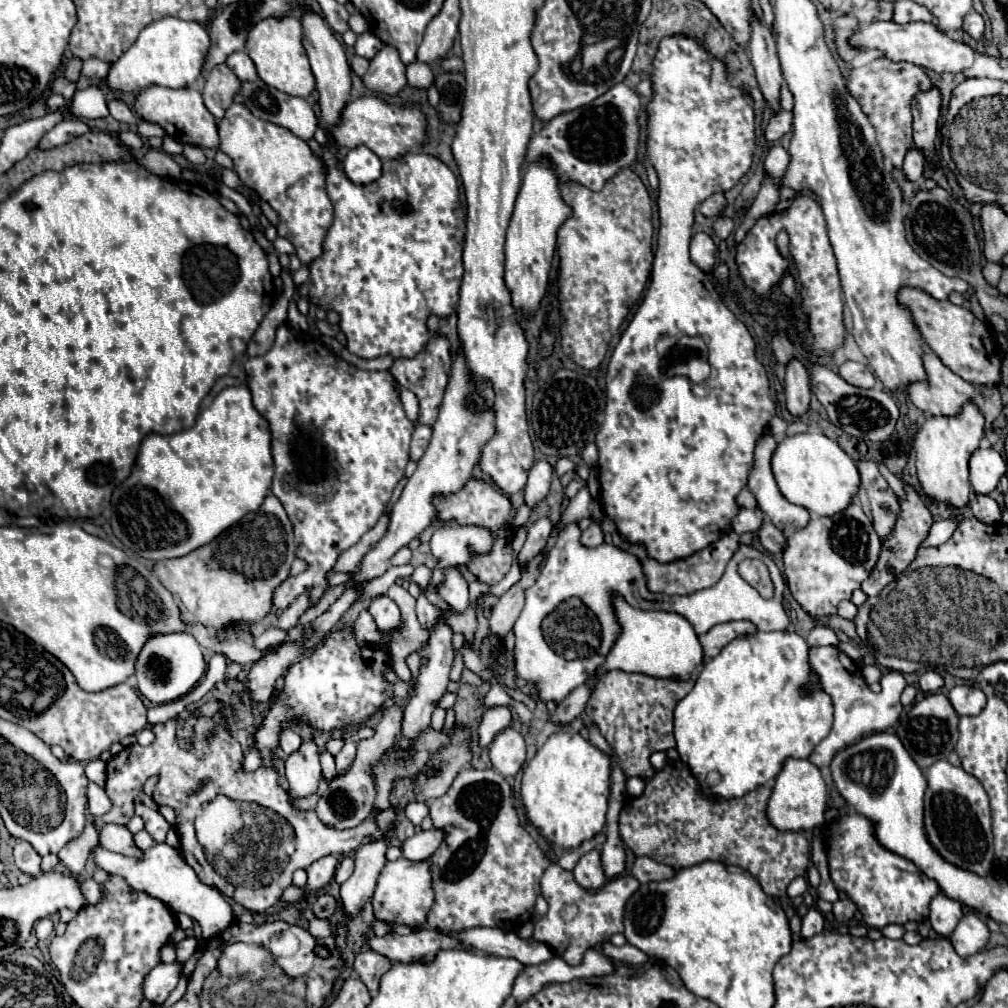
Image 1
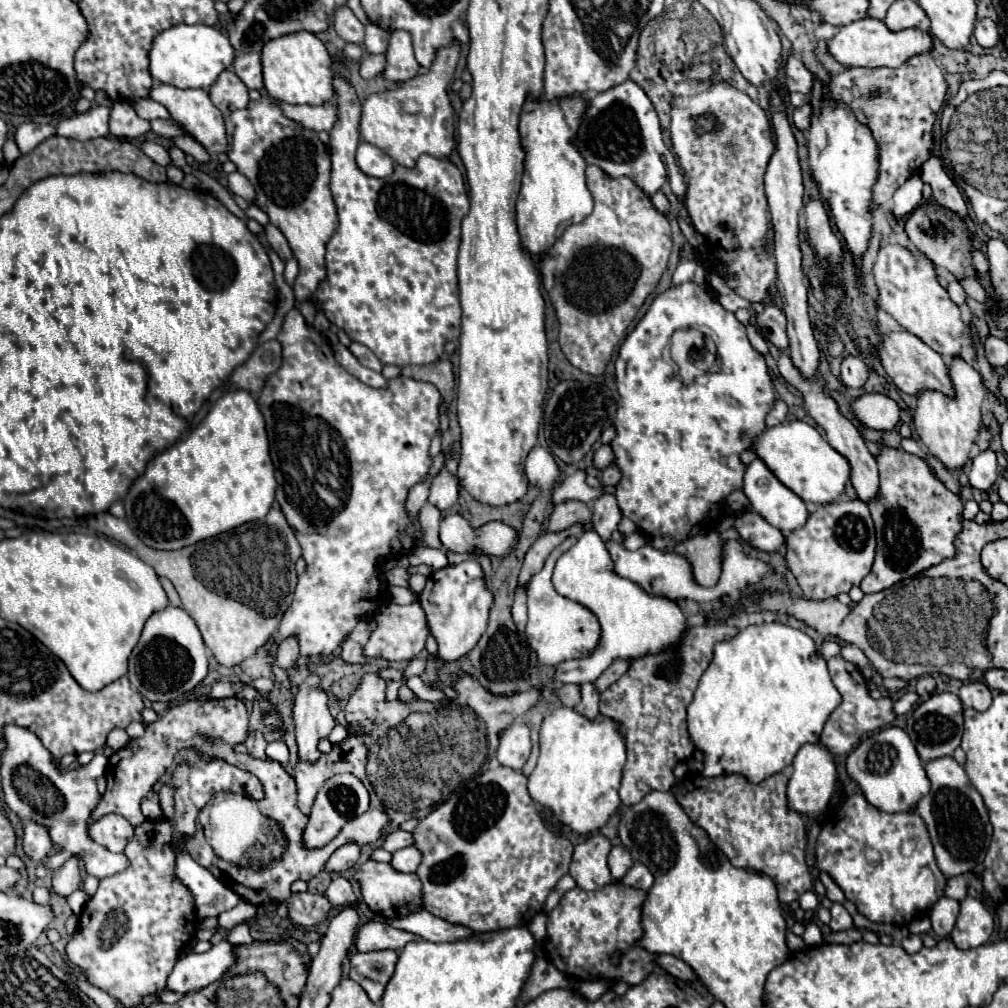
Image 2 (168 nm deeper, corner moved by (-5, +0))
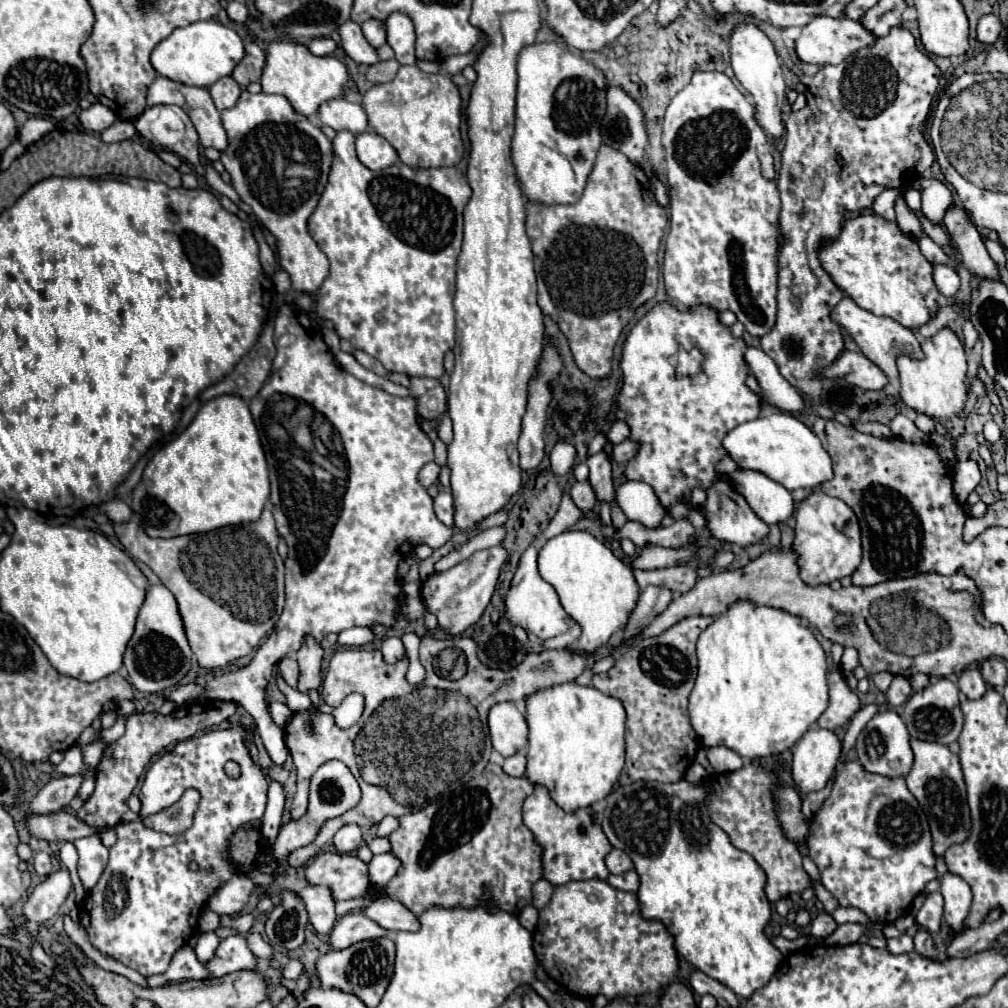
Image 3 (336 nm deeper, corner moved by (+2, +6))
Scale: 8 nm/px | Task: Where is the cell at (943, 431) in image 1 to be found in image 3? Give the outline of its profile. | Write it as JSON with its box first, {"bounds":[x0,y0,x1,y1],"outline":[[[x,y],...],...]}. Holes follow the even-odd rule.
{"bounds":[897,328,969,422],"outline":[[[945,328],[939,330],[933,338],[925,340],[921,348],[925,352],[923,360],[911,360],[907,356],[901,356],[897,360],[901,374],[901,398],[917,414],[927,414],[937,422],[953,420],[963,410],[969,394],[967,358],[963,352],[963,344],[959,342],[955,332]]]}

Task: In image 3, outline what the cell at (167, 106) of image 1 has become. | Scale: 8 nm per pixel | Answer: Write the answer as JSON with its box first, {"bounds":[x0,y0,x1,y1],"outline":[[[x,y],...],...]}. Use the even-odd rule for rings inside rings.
{"bounds":[147,76,227,152],"outline":[[[157,76],[153,80],[153,84],[149,86],[147,90],[147,106],[155,106],[155,104],[175,104],[179,108],[183,108],[197,134],[199,134],[199,142],[203,148],[215,148],[219,152],[225,150],[227,146],[227,134],[223,130],[223,124],[221,124],[221,118],[219,118],[219,110],[215,108],[211,96],[209,96],[209,90],[207,88],[199,88],[199,86],[187,86],[187,84],[181,84],[181,82],[175,82],[175,80],[169,80],[169,78],[163,78],[163,76]]]}

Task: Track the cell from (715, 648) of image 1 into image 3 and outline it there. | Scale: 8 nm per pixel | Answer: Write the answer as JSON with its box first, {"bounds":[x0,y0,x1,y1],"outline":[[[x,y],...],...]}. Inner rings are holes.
{"bounds":[593,616,713,786],"outline":[[[693,616],[677,622],[653,638],[641,638],[633,648],[617,656],[609,672],[595,674],[593,686],[607,696],[621,700],[627,712],[625,768],[619,786],[639,780],[677,782],[695,760],[699,738],[689,726],[687,700],[697,676],[695,644],[699,634],[713,622],[711,616]]]}

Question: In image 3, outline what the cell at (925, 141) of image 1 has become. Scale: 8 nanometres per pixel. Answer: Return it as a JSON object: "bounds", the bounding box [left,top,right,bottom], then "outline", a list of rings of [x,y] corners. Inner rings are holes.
{"bounds":[943,204,999,278],"outline":[[[951,204],[951,208],[945,212],[943,224],[945,224],[951,240],[959,248],[959,252],[963,256],[963,264],[969,272],[973,272],[979,278],[999,278],[997,266],[991,260],[991,256],[987,254],[975,224],[969,220],[967,212],[961,206]]]}

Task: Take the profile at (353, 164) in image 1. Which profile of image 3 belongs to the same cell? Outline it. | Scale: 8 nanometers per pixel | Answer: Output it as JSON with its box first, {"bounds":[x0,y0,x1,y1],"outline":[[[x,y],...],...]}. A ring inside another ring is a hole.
{"bounds":[355,132,397,170],"outline":[[[375,132],[357,134],[355,148],[357,148],[357,158],[369,170],[383,170],[397,162],[395,148],[383,136],[379,136]]]}

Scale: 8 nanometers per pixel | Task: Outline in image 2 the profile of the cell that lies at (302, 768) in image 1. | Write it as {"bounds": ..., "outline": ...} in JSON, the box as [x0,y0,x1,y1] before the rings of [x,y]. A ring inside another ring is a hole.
{"bounds":[294,674,334,760],"outline":[[[310,674],[298,688],[294,700],[296,742],[300,760],[316,760],[320,756],[318,742],[334,728],[334,718],[328,710],[328,694],[320,686],[320,678]]]}

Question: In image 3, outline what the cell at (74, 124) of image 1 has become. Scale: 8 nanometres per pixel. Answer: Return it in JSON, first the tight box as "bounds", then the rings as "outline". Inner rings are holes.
{"bounds":[79,102,117,134],"outline":[[[101,102],[91,104],[87,110],[81,110],[81,114],[79,114],[81,128],[85,128],[85,132],[95,132],[95,134],[101,134],[115,120],[117,120],[117,116],[113,114],[113,110],[109,110]]]}

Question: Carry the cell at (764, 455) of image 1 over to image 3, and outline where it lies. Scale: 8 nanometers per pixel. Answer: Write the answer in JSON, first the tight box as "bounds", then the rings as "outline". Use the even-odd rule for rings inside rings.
{"bounds":[729,470,795,524],"outline":[[[735,470],[729,474],[735,490],[749,502],[751,510],[767,524],[781,524],[791,518],[795,506],[787,488],[757,470]]]}

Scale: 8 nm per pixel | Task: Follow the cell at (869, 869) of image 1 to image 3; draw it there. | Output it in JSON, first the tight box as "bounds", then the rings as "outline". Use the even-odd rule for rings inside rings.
{"bounds":[807,760,937,922],"outline":[[[857,760],[841,766],[831,796],[823,802],[809,826],[807,846],[809,858],[819,868],[821,884],[839,900],[839,904],[859,908],[877,922],[895,922],[911,908],[913,898],[937,878],[929,824],[919,802],[907,790],[905,778],[889,780],[879,774],[869,774]]]}

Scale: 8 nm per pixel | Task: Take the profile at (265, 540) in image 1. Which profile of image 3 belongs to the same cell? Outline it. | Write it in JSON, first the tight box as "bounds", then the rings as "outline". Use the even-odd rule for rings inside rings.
{"bounds":[111,508,285,670],"outline":[[[269,508],[263,510],[257,522],[225,526],[211,530],[207,534],[177,536],[169,540],[149,538],[133,520],[111,522],[111,524],[115,536],[119,538],[127,554],[147,564],[177,598],[191,650],[197,656],[197,662],[203,670],[217,670],[241,656],[251,654],[253,648],[257,648],[261,640],[269,634],[269,630],[273,630],[273,626],[277,624],[277,618],[281,616],[285,604],[285,592],[283,592],[285,566],[277,552],[279,532],[275,528],[275,520]]]}

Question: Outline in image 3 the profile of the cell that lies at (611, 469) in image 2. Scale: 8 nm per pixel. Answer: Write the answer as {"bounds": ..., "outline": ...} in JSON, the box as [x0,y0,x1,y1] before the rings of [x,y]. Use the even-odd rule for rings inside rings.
{"bounds":[611,440,637,464],"outline":[[[623,440],[621,444],[613,446],[613,452],[611,452],[611,458],[613,462],[619,462],[619,464],[625,464],[627,460],[631,460],[637,452],[637,446],[631,442],[631,440]]]}

